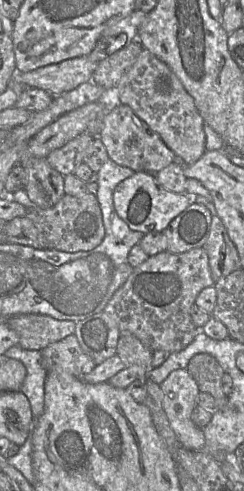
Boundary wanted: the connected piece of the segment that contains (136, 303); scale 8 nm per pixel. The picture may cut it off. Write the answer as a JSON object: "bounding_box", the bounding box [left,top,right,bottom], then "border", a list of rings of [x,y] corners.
{"bounding_box":[103,247,214,354],"border":[[[203,247],[179,254],[164,251],[135,267],[103,311],[116,323],[120,333],[132,334],[152,352],[163,350],[171,354],[186,348],[199,330],[203,331],[193,323],[191,310],[198,294],[214,284]]]}

